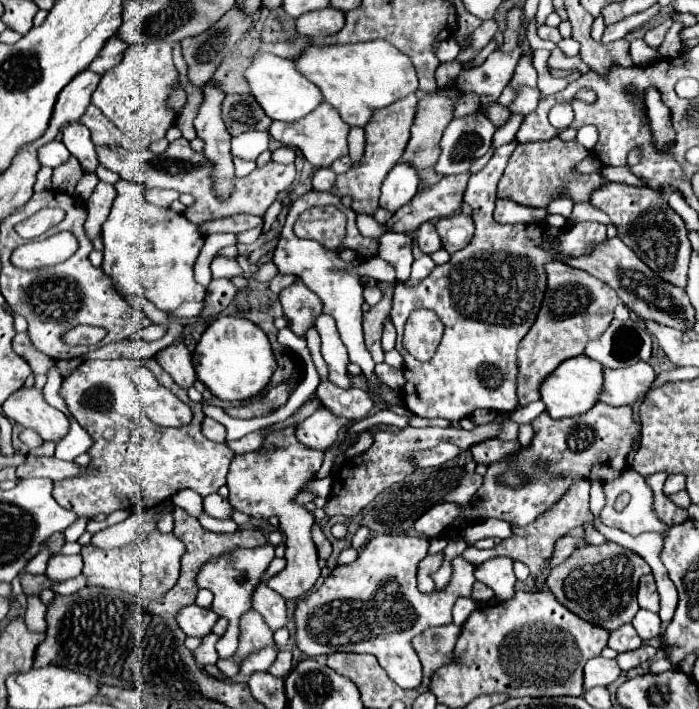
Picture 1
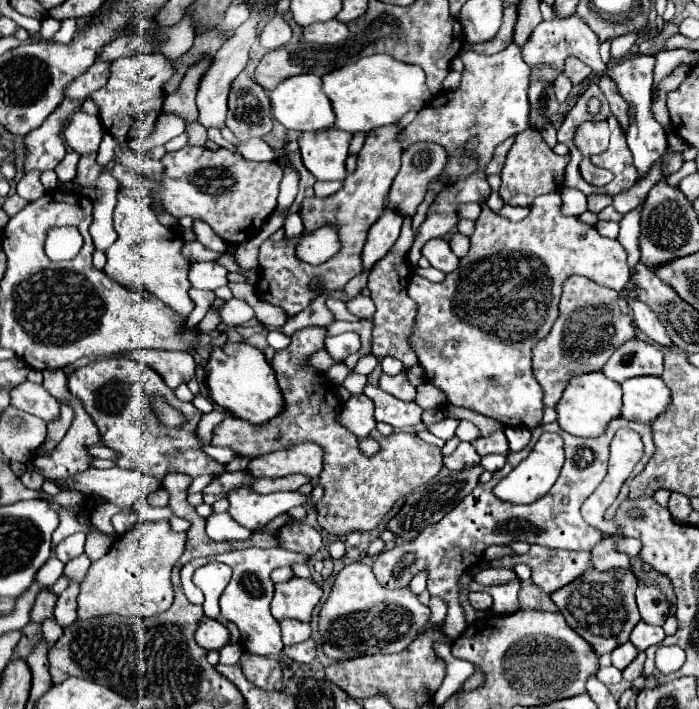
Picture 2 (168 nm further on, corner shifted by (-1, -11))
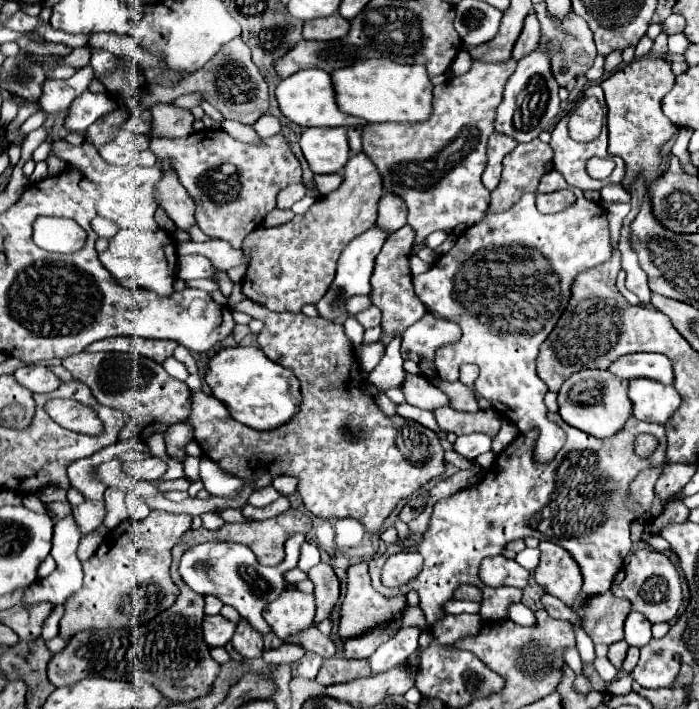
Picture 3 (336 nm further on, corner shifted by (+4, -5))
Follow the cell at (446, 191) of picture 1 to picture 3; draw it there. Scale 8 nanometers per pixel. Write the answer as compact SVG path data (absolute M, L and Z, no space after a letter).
M404 225L402 229L398 229L396 233L392 233L380 255L376 257L376 265L374 265L374 273L370 279L372 291L370 291L370 301L372 305L376 305L382 311L382 333L386 333L388 337L396 337L396 335L404 335L404 331L414 325L418 319L424 317L426 307L422 305L422 301L418 301L414 287L412 287L412 273L408 267L408 259L412 253L412 241L414 241L414 231L410 229L410 225Z

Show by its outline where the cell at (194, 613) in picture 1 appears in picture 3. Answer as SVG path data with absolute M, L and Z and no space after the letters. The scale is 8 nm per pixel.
M206 615L202 623L202 631L208 647L224 647L226 643L230 643L234 635L234 623L224 619L222 615L214 615L214 617Z

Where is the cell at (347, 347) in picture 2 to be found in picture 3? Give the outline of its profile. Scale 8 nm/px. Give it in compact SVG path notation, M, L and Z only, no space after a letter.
M350 315L348 319L346 319L346 323L344 323L344 331L346 331L346 337L350 339L350 343L352 343L352 347L356 349L356 347L360 347L360 343L362 343L362 335L364 335L364 327Z

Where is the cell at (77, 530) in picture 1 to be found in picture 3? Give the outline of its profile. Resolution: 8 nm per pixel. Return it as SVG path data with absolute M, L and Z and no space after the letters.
M68 513L66 517L62 517L60 521L54 523L54 537L52 537L52 551L50 551L50 555L56 561L56 571L52 575L48 575L46 579L38 579L26 591L24 603L48 601L52 605L58 605L58 603L64 603L66 597L70 597L74 591L78 591L82 587L82 565L80 565L80 559L76 557L78 541L80 541L80 531L78 531L78 525L76 525L72 513Z

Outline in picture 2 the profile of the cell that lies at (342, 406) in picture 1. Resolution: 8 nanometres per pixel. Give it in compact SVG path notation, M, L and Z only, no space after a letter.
M367 383L364 394L373 399L375 403L375 419L393 425L395 429L403 427L415 427L421 423L421 413L423 409L417 403L407 403L399 401L393 395L387 395L383 389Z

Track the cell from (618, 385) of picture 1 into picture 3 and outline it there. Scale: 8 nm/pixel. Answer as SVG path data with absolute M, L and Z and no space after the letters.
M632 379L628 385L632 415L640 421L664 423L680 405L680 395L672 385L662 385L654 379Z

